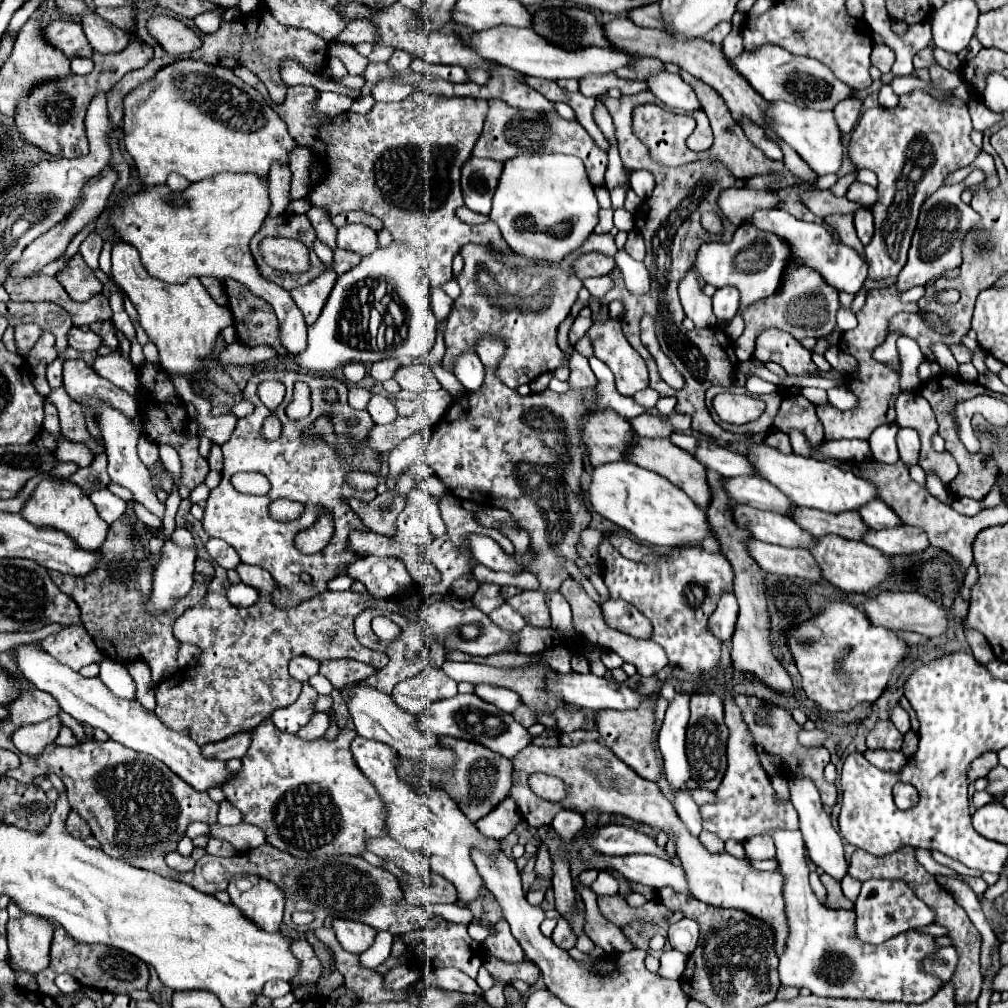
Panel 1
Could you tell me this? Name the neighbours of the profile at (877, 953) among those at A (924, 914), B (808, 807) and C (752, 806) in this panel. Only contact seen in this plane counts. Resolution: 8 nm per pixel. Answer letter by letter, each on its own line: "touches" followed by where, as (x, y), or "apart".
A: touches (879, 942)
B: touches (803, 841)
C: touches (781, 829)

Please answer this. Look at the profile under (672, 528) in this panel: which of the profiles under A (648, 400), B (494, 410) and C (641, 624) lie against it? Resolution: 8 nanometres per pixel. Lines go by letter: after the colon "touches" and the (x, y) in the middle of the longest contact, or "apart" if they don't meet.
A: apart
B: touches (581, 490)
C: apart

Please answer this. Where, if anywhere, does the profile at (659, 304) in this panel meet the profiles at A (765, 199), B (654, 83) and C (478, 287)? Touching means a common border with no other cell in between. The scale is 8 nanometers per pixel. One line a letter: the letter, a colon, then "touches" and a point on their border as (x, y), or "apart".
A: touches (722, 191)
B: touches (654, 95)
C: touches (558, 327)

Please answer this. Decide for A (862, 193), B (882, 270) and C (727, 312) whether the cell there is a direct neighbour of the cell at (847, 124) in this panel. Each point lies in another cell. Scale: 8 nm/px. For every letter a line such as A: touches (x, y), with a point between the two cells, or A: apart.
A: apart
B: touches (857, 122)
C: apart

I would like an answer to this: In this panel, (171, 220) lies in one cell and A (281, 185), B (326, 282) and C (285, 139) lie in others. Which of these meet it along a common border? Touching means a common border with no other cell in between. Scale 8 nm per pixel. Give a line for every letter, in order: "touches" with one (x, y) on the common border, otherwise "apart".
A: touches (269, 194)
B: touches (298, 308)
C: touches (230, 172)

